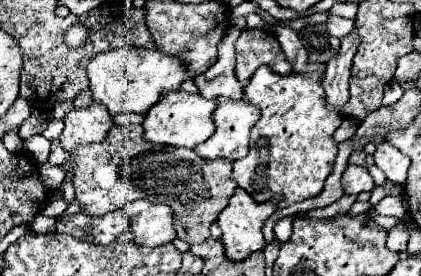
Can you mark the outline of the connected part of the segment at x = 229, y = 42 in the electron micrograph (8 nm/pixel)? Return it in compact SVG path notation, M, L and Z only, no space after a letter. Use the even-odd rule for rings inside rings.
M230 26L218 47L218 61L202 75L196 77L200 95L206 99L244 99L242 83L234 75L236 53L235 43L240 36L240 29Z

